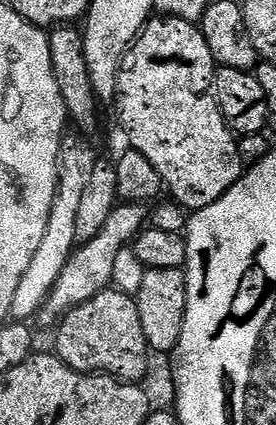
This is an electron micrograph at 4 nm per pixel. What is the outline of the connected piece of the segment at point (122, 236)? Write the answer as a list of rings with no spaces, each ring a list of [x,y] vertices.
[[[121,202],[118,203],[106,219],[105,226],[102,227],[94,239],[83,242],[74,252],[62,269],[61,275],[56,280],[51,289],[47,303],[41,310],[40,317],[46,321],[55,322],[62,314],[85,302],[86,299],[93,298],[94,295],[111,286],[111,281],[116,269],[118,253],[132,241],[135,240],[140,230],[145,228],[149,218],[149,210],[141,202]]]

